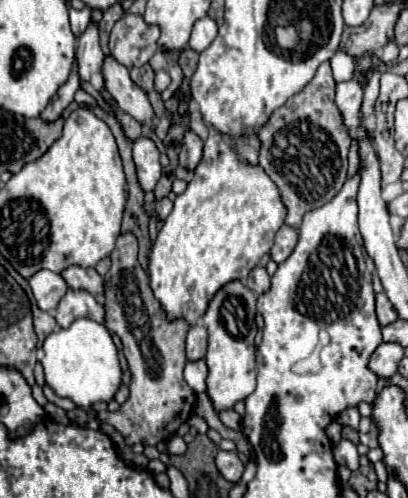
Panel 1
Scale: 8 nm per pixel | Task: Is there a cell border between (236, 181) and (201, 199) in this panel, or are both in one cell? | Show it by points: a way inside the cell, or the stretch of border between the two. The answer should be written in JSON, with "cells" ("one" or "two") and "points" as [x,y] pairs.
{"cells":"one","points":[[210,183]]}

